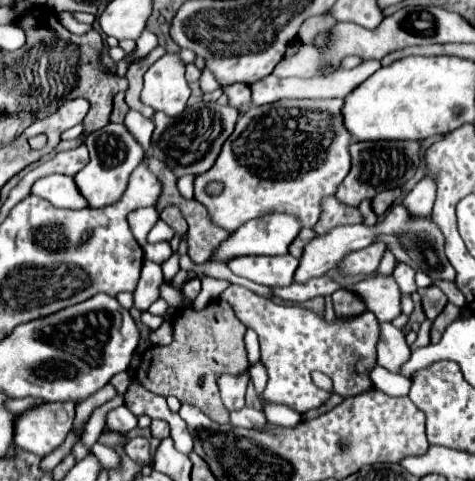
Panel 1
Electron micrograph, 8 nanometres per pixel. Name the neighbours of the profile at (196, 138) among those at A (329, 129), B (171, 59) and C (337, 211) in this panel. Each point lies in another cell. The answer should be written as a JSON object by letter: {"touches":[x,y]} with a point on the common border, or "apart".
{"A":{"touches":[220,149]},"B":{"touches":[171,116]},"C":"apart"}

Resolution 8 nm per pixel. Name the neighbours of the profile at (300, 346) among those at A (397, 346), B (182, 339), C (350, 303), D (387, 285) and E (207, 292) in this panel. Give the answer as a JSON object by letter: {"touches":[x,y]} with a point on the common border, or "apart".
{"A":{"touches":[377,342]},"B":{"touches":[234,312]},"C":{"touches":[350,315]},"D":{"touches":[374,314]},"E":{"touches":[224,289]}}

